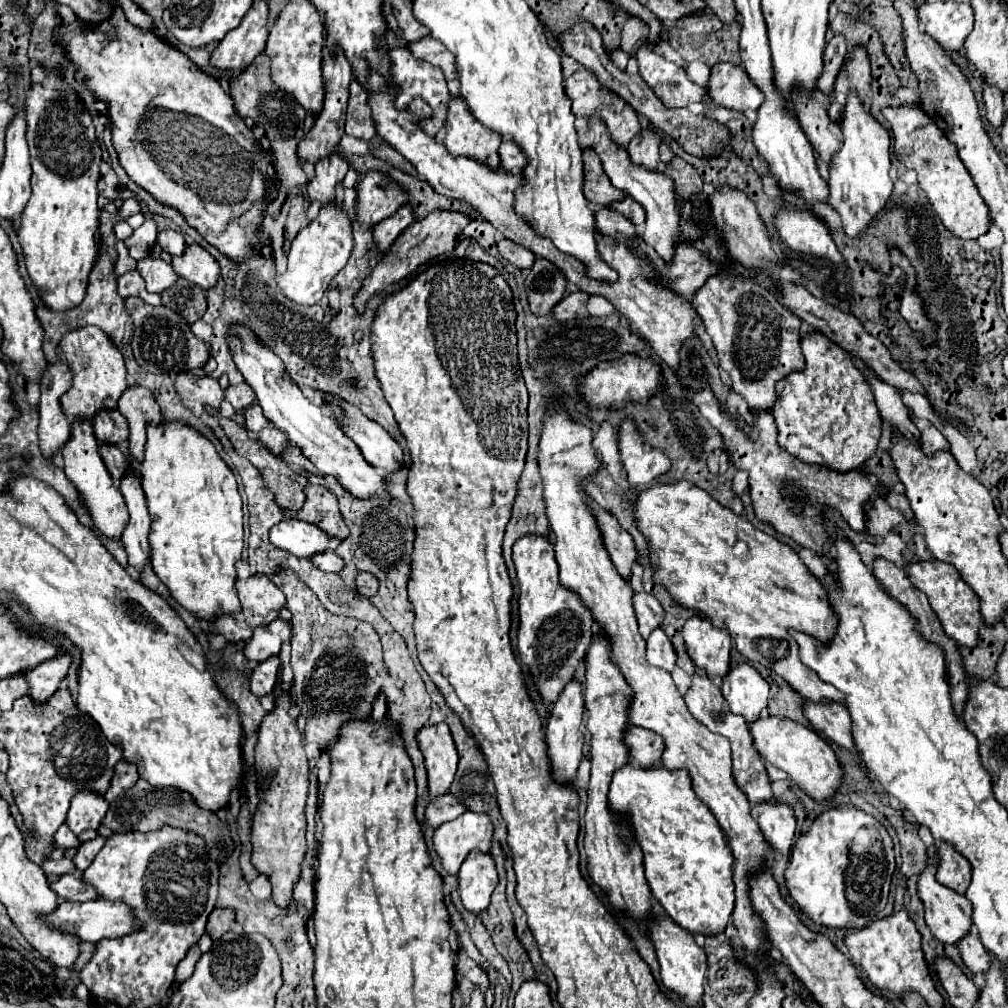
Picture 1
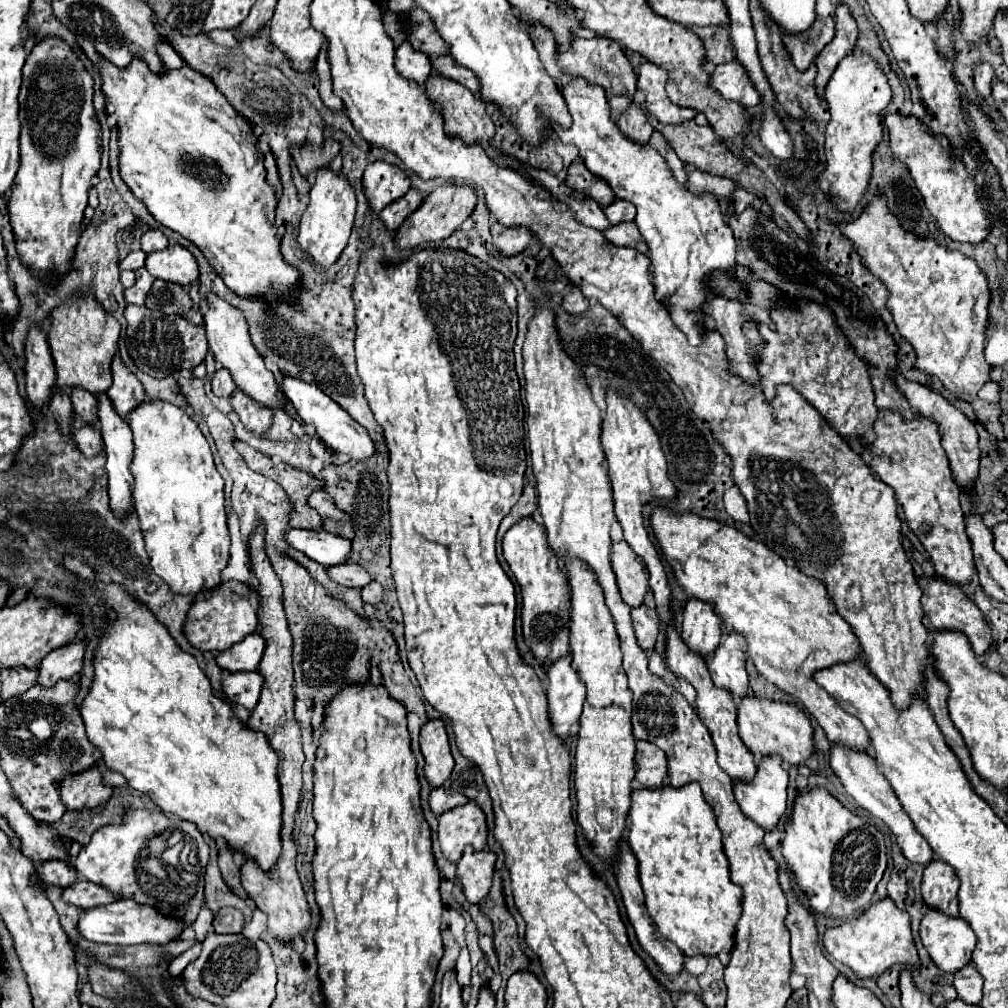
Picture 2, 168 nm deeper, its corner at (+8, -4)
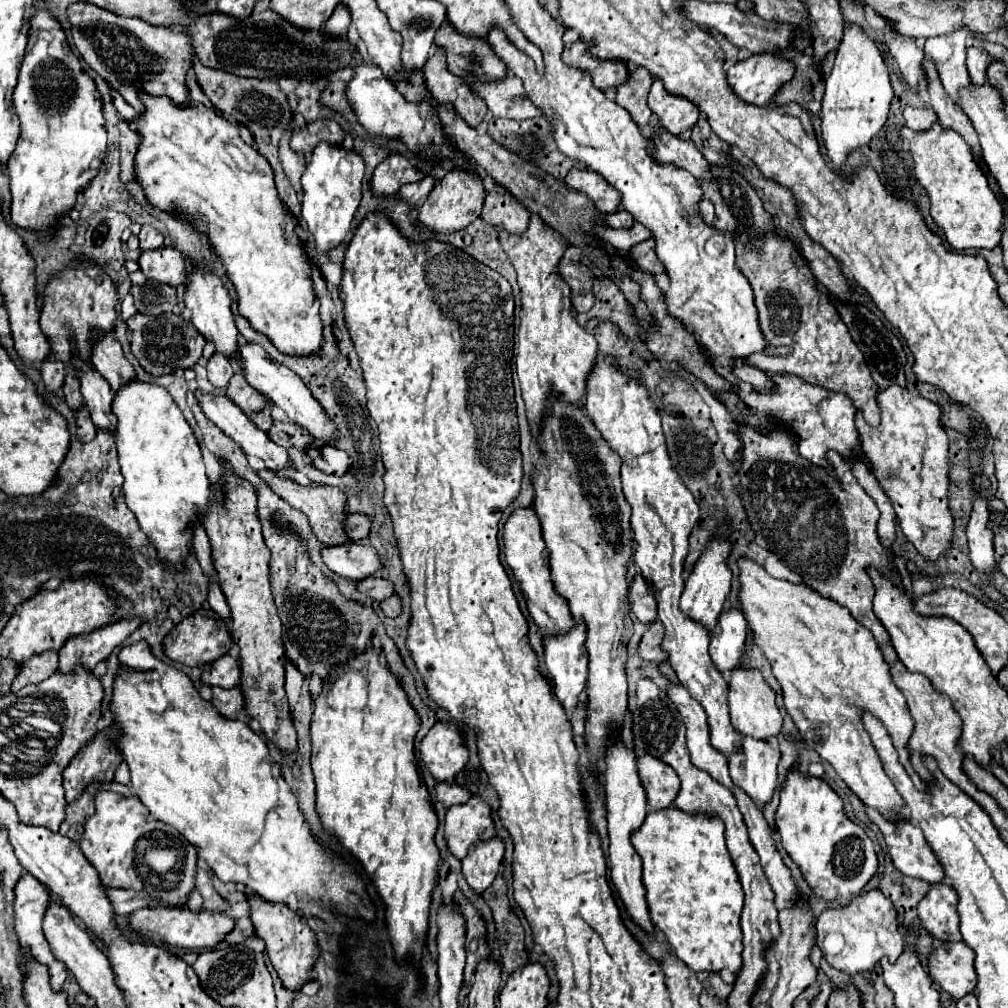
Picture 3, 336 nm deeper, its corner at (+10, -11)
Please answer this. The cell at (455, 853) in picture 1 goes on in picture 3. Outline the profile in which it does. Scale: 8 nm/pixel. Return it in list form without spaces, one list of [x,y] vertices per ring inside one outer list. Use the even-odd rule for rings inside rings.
[[[472,796],[466,804],[452,806],[446,812],[444,838],[448,850],[462,860],[474,842],[488,842],[494,838],[494,822],[490,806],[478,796]]]

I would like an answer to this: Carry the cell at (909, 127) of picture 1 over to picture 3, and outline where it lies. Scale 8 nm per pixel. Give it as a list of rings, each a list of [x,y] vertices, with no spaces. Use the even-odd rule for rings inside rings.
[[[934,122],[924,132],[902,130],[902,138],[910,144],[910,154],[914,160],[914,174],[928,192],[930,216],[944,232],[946,242],[954,250],[980,250],[994,248],[1000,244],[1004,232],[1004,214],[998,198],[988,186],[986,176],[974,162],[968,146],[952,130],[944,130]]]

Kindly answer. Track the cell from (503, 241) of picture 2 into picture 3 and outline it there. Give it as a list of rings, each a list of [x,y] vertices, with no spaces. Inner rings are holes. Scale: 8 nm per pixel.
[[[498,190],[486,196],[480,218],[494,228],[504,228],[512,234],[524,234],[528,230],[530,212],[510,192]]]

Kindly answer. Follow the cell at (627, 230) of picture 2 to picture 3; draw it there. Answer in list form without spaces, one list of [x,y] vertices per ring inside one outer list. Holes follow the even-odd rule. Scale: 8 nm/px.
[[[652,238],[644,240],[644,242],[636,244],[636,246],[632,246],[632,250],[628,252],[628,256],[644,272],[650,272],[650,274],[662,274],[664,272],[664,266],[660,266],[660,262],[658,262],[658,258],[654,254],[654,242],[652,242]]]

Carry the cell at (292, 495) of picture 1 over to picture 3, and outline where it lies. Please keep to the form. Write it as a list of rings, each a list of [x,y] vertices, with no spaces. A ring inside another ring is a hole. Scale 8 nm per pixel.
[[[268,468],[258,470],[258,476],[260,476],[280,498],[284,498],[290,506],[294,506],[296,510],[302,510],[302,512],[308,516],[310,526],[312,526],[312,532],[314,532],[314,536],[318,538],[318,542],[322,542],[322,544],[326,544],[326,546],[336,546],[336,544],[348,542],[348,538],[346,538],[346,534],[344,534],[344,526],[342,526],[344,514],[346,514],[346,512],[344,512],[346,496],[344,496],[338,488],[334,488],[334,486],[324,486],[324,484],[320,484],[320,486],[300,486],[300,484],[296,484],[296,482],[292,482],[292,480],[286,480],[286,478],[276,476],[276,474],[274,474],[272,470],[268,470]]]

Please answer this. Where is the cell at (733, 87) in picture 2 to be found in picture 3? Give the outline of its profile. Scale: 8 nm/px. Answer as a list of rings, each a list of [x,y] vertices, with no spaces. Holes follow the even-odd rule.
[[[752,54],[728,68],[726,80],[738,98],[754,106],[766,106],[780,82],[792,78],[792,62],[780,62],[772,54]]]

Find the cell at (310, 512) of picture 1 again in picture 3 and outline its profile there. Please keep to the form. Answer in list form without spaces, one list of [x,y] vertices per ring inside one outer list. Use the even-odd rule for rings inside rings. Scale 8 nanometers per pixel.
[[[346,514],[344,532],[348,534],[350,542],[364,540],[368,536],[368,530],[370,530],[370,522],[368,522],[366,516],[362,516],[362,514]]]

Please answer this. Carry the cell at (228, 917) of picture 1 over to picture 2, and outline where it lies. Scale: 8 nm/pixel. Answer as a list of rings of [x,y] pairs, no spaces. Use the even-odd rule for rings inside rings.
[[[222,907],[214,919],[214,931],[216,933],[242,933],[244,927],[244,915],[238,909]]]

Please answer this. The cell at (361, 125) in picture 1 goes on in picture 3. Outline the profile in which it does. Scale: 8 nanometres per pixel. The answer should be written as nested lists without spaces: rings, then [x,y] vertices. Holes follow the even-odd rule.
[[[338,4],[332,18],[326,22],[326,36],[328,38],[344,38],[348,32],[348,24],[350,24],[350,14],[346,10],[346,6]]]

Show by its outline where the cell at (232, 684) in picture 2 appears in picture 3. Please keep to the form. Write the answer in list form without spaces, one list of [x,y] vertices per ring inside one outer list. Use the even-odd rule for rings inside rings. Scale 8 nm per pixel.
[[[214,686],[214,700],[212,700],[212,704],[226,718],[238,718],[238,714],[244,710],[244,694],[242,694],[242,690],[238,686],[230,688],[230,690]]]

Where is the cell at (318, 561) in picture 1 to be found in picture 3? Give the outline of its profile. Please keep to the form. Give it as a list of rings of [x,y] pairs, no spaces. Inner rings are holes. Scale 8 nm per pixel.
[[[368,576],[364,580],[358,580],[356,582],[356,590],[362,592],[362,594],[368,594],[376,602],[380,602],[380,600],[384,600],[384,598],[394,594],[392,582],[388,582],[384,578],[378,578],[378,576]]]

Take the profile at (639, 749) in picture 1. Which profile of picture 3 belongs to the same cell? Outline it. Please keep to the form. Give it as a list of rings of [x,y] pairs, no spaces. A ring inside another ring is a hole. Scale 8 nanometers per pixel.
[[[638,756],[638,774],[640,782],[644,786],[644,792],[648,796],[648,804],[652,810],[660,810],[666,806],[672,806],[676,798],[676,790],[680,788],[680,782],[676,778],[676,772],[660,762],[654,756]]]

